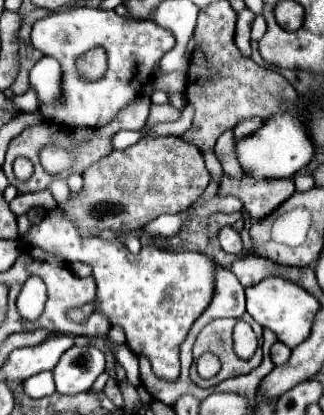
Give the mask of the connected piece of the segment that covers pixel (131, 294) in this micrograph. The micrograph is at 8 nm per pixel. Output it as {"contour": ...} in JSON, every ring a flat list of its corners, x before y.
{"contour":[[52,211,46,215,38,225,32,225,30,231,22,237,24,243,42,247,50,253,56,253,58,257,68,263,84,261,92,265,92,277,96,279,96,307,110,319,110,323,118,323,124,327,126,333,126,345,132,349,134,355,144,355,152,363,152,371,162,379,176,379,180,375,178,367,178,347,182,345,184,337,188,335,192,323,204,313,208,301,212,301,212,281,216,265,210,255,206,253,194,253,194,251,166,251,158,249,156,245,146,245,138,255,132,255,126,247,120,243,106,243,98,237,80,237,80,231,72,221,64,217,60,211]]}

